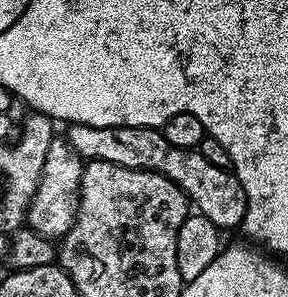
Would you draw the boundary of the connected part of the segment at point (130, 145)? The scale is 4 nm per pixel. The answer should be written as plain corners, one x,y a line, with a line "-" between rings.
68,125
66,140
74,152
85,162
105,161
118,167
145,169
158,175
166,175
188,196
195,212
201,213
217,230
243,226
248,216
246,191
240,180
229,170
214,167
195,149
183,149
166,143
160,129
142,127
90,127
89,125

